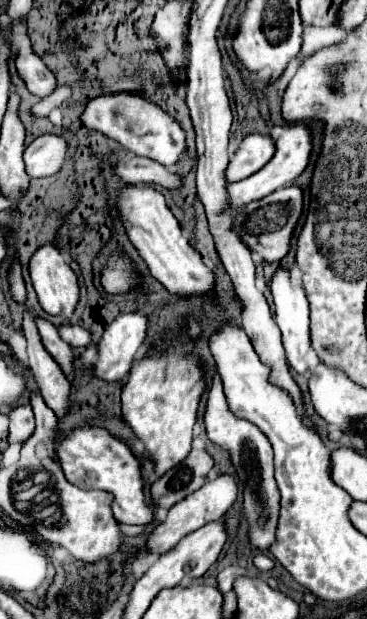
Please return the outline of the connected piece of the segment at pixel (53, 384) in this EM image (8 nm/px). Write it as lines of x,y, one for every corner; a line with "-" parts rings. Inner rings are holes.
25,314
23,318
23,334
27,338
27,356
29,356
27,362
29,362
31,374
41,394
45,396
47,406
53,408
53,412
59,418
63,418
63,414
69,408
69,382
63,376
59,364
53,360
53,356
49,356
49,352
41,344
33,316
29,314

